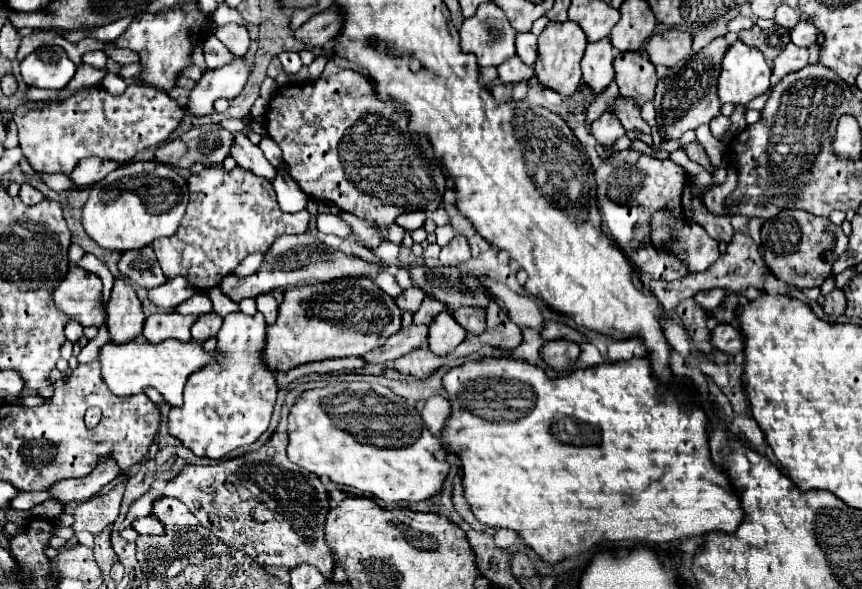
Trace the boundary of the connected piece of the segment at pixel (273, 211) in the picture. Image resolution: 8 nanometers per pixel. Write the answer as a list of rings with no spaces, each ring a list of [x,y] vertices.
[[[209,167],[209,169],[203,169],[199,175],[191,175],[187,179],[187,185],[189,185],[191,199],[189,199],[189,205],[181,219],[179,229],[171,237],[155,239],[151,247],[155,249],[157,261],[161,263],[161,269],[165,271],[167,279],[183,275],[189,279],[189,283],[193,283],[193,287],[197,287],[201,291],[219,285],[221,279],[227,277],[233,271],[233,267],[237,267],[237,263],[241,263],[241,259],[245,259],[247,255],[265,253],[279,235],[305,233],[307,223],[311,221],[307,209],[303,209],[303,213],[295,213],[295,215],[283,213],[279,209],[273,185],[257,175],[253,177],[253,173],[249,173],[241,167],[235,167],[233,171],[223,171],[221,167]]]

